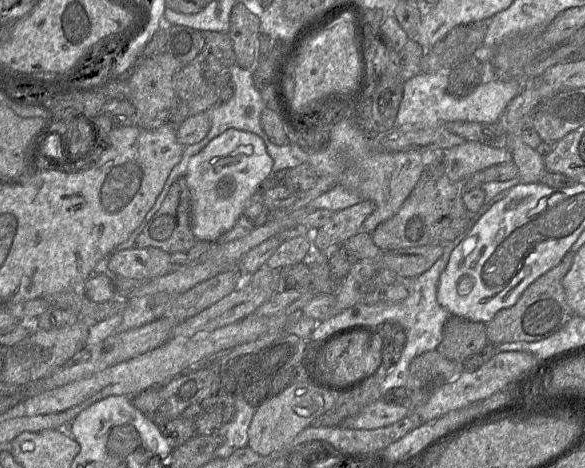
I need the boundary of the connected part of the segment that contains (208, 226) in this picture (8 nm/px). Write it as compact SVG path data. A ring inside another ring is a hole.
M230 128L191 157L185 173L191 194L191 229L198 241L216 242L243 214L258 185L272 173L273 159L258 135Z

